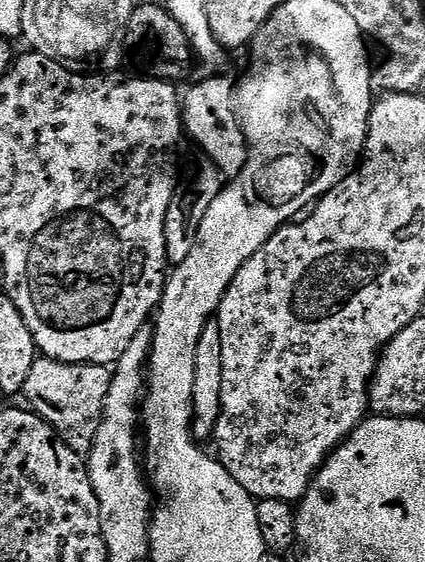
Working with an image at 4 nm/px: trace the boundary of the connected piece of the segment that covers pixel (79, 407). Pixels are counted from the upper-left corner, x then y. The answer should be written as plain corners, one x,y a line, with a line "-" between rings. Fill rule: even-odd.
36,357
29,377
25,379
22,397
27,398
26,405
30,407
38,418
43,418
54,430
59,438
73,448
73,452
86,456
93,448
93,440
97,440
97,430
103,419
105,396
109,396
112,371
105,366
94,366
88,362
59,362
55,358

